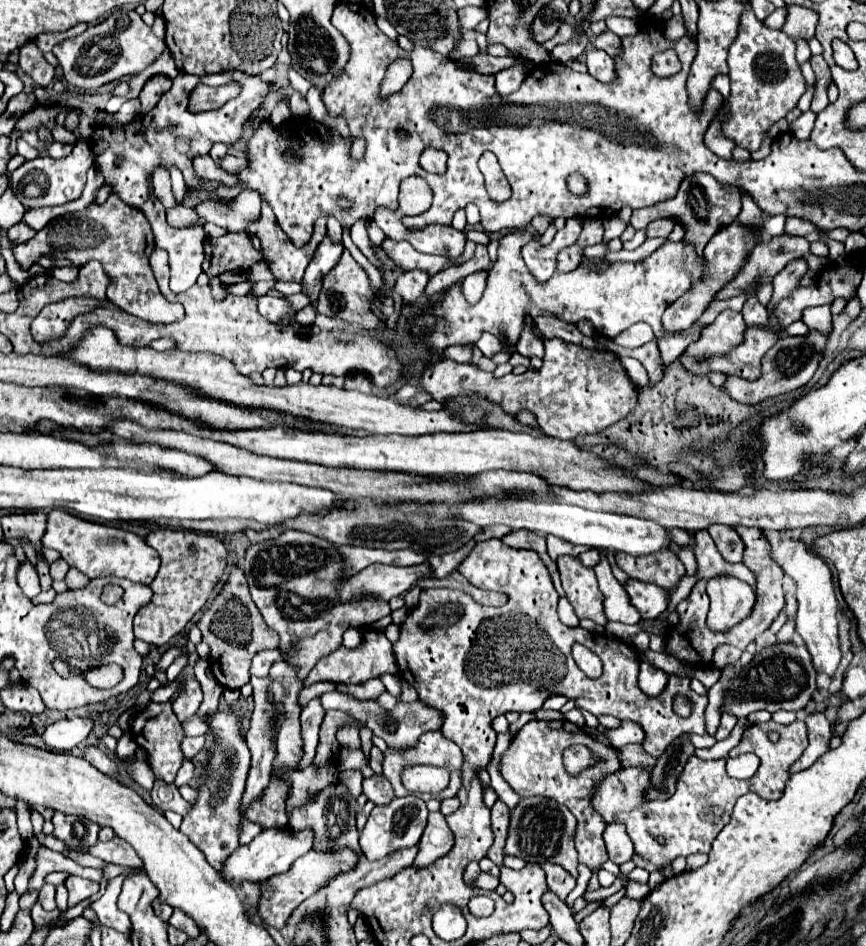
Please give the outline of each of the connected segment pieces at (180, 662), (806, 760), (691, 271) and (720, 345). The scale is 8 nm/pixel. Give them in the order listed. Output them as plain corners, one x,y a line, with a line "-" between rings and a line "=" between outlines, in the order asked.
183,649
182,654
175,659
175,661
168,667
166,670
166,676
168,679
169,684
175,681
182,671
182,669
187,665
188,663
188,652
185,649
=
824,712
808,714
804,722
806,722
806,728
808,728
810,744
808,744
808,748
804,750
802,758
790,766
790,774
798,772
798,770
804,770
804,768
810,768
824,752
830,750
828,744
830,744
830,738
832,738
832,726
830,726
830,722
826,720
=
526,230
510,232
500,238
498,260
494,268
488,272
488,286
478,304
470,306
464,300
462,282
458,282
448,290
442,304
434,306
430,314
418,316
412,322
414,334
420,334
422,330
428,332
426,346
432,354
442,356
442,350
452,344
478,342
482,332
498,336
504,346
516,352
516,342
524,328
526,312
532,318
542,316
542,312
546,312
546,316
558,316
572,324
576,324
578,320
590,320
594,324
594,330
610,340
614,340
620,332
624,332
636,322
650,324
654,334
666,338
668,332
662,332
660,322
662,312
670,302
678,300
682,292
686,292
686,288
690,288
690,284
698,280
698,276
702,276
704,258
698,260
698,256
694,256
694,252
690,252
690,248
686,248
686,244
682,242
666,242
650,258
638,264
634,262
600,264
598,260
584,258
576,270
566,274
556,272
548,282
538,284
528,274
528,268
520,256
522,246
528,244
530,240
532,234
=
722,310
716,320
702,330
702,336
688,346
686,354
690,356
712,356
712,354
726,354
730,348
742,342
742,334
746,324
740,312

